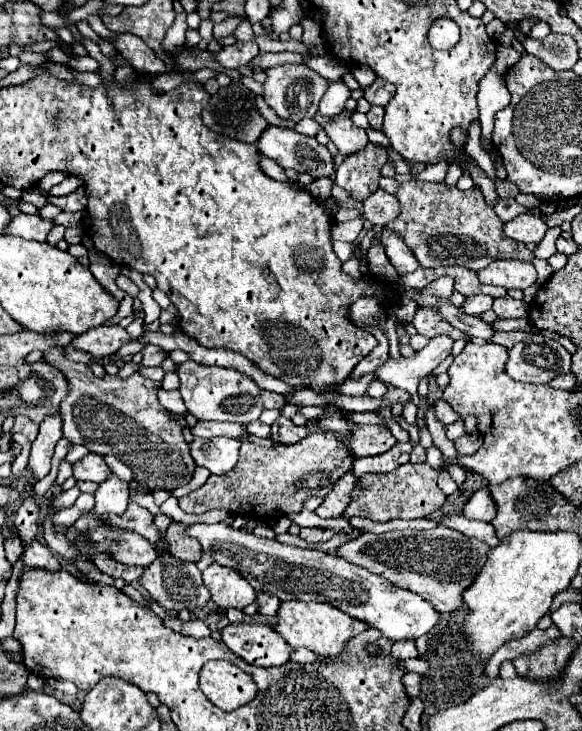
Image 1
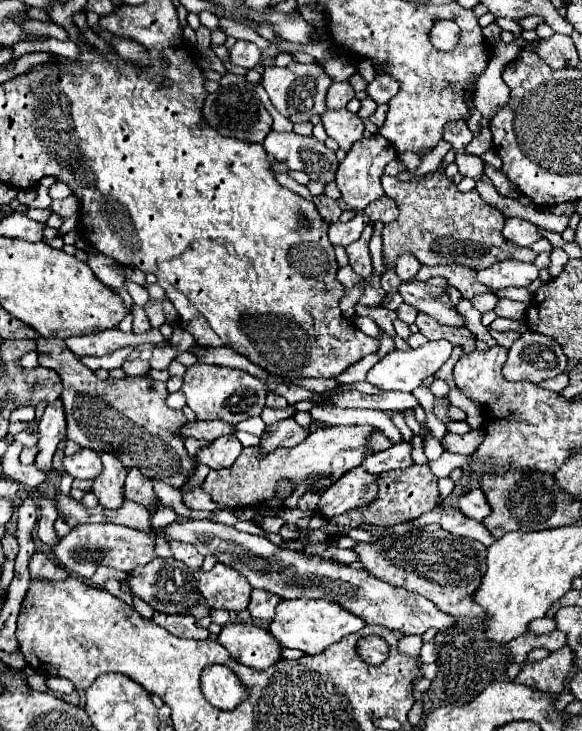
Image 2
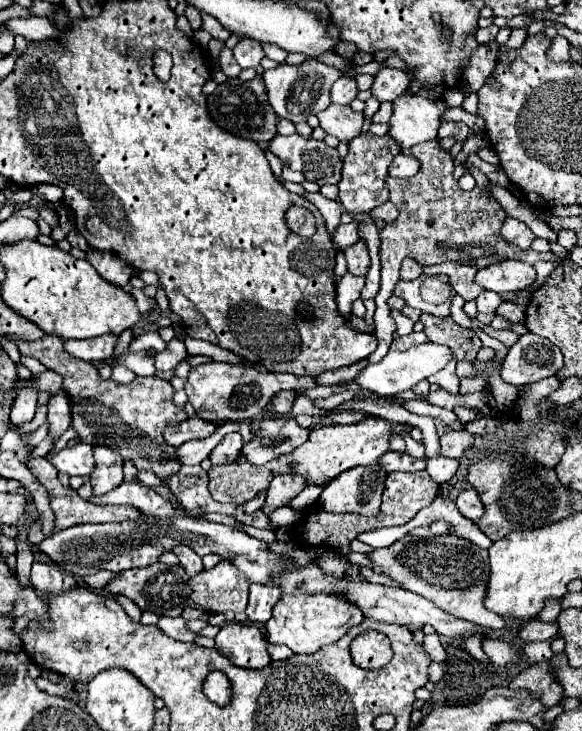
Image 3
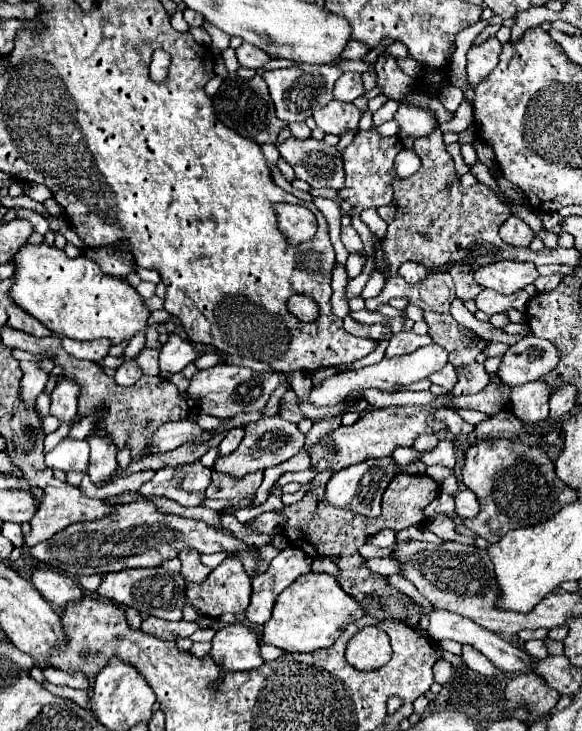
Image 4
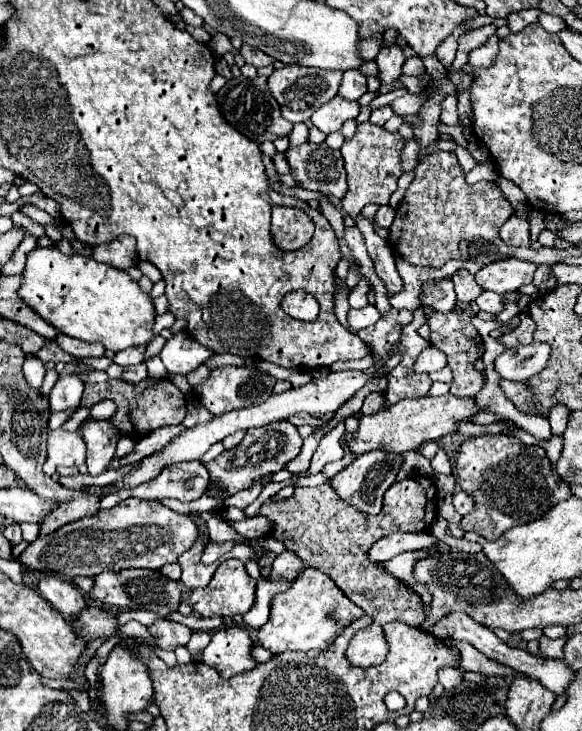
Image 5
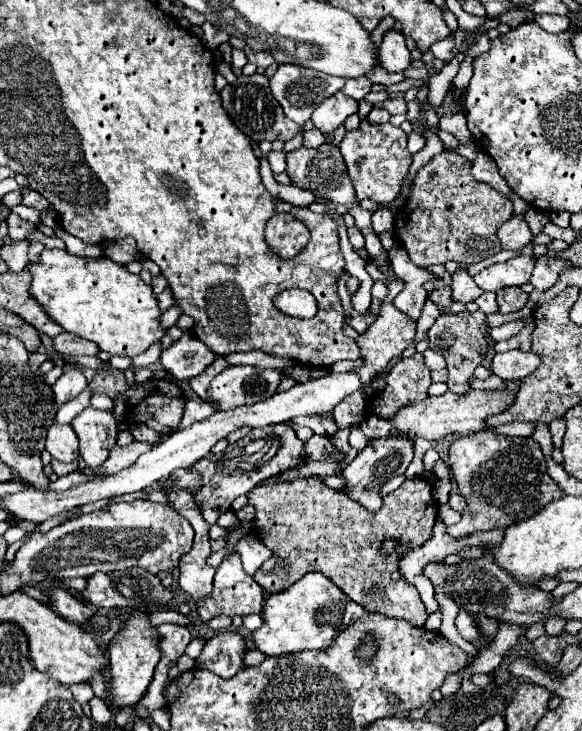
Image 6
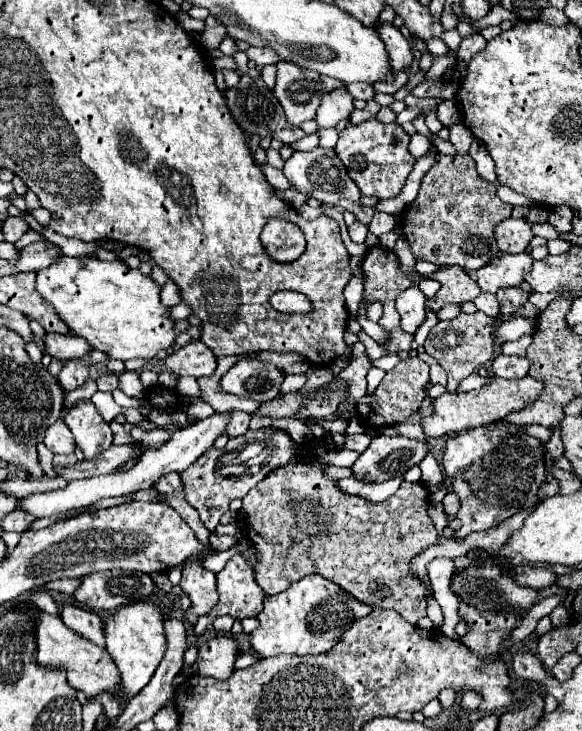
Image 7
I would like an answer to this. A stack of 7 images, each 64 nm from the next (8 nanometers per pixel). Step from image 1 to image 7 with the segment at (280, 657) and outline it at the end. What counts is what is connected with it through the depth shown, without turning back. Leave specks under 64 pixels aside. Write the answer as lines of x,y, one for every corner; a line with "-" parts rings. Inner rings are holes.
218,634
198,650
198,660
192,666
192,672
200,676
212,676
218,680
230,678
234,672
234,662
238,658
240,650
234,640
234,636

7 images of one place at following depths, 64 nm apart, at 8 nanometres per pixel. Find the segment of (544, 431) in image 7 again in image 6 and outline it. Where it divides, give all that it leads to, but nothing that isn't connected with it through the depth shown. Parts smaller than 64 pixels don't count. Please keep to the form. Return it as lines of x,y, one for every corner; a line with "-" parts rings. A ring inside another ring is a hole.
510,422
510,424
504,424
504,426
498,426
498,428
494,428
492,426
492,430
496,430
496,434
512,434
512,436
530,436
532,434
532,430
534,430
534,426
530,424
530,422

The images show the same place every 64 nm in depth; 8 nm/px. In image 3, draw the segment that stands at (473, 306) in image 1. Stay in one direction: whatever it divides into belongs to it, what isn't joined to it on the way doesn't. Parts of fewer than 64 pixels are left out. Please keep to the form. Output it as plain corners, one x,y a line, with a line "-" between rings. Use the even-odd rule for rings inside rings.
484,290
478,298
476,298
476,304
478,304
478,312
486,312
486,314
494,314
496,308
500,306
502,302
502,296
492,292
492,290

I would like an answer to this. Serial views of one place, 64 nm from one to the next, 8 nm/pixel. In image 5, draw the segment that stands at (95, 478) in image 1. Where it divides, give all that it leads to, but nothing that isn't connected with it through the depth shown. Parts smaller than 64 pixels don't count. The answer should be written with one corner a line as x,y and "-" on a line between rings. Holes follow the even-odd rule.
62,428
52,430
48,440
48,458
44,472
52,476
58,466
76,466
80,468
86,462
86,444
76,432
64,432

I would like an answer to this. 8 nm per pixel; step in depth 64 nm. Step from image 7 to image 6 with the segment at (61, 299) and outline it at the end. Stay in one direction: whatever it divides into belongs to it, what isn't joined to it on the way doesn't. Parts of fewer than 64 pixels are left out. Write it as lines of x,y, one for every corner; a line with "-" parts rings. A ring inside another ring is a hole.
44,250
40,254
40,262
30,264
28,270
32,274
28,292
48,312
48,316
52,316
52,320
60,324
66,332
96,342
100,350
106,350
112,356
114,354
138,356
150,344
162,340
164,330
160,328
160,310
152,294
152,286
144,284
140,276
130,274
124,266
116,266
116,262
106,258
72,256
66,250

